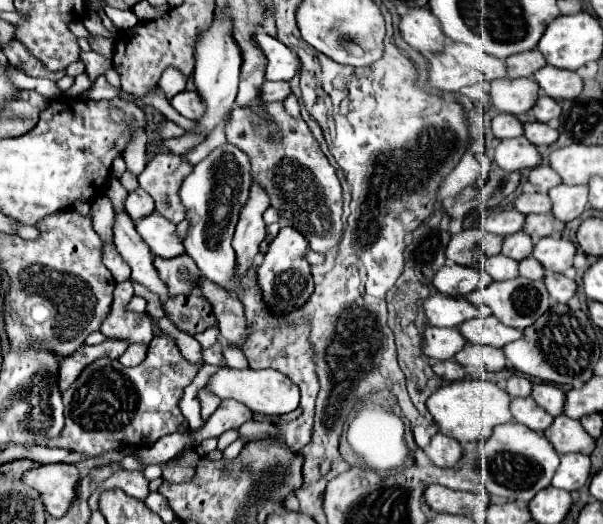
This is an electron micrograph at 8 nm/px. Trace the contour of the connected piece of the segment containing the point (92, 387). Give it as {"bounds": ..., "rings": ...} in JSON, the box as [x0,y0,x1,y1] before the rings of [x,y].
{"bounds":[25,336,201,456],"rings":[[[155,336],[147,350],[147,360],[135,368],[125,368],[119,360],[101,358],[89,364],[73,386],[63,392],[65,426],[53,440],[31,440],[25,446],[67,448],[73,452],[85,452],[89,456],[103,454],[115,448],[139,448],[151,446],[161,436],[189,428],[179,410],[183,390],[191,384],[201,366],[189,364],[173,338]]]}

